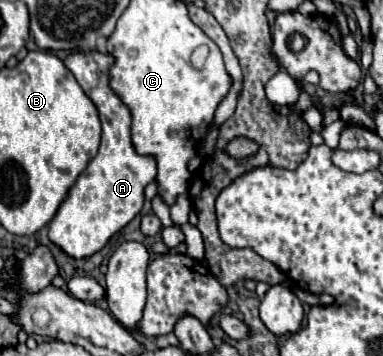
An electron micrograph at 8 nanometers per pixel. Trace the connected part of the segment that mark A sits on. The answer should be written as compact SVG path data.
M98 51L72 53L64 61L82 91L96 105L102 123L102 143L98 155L88 163L48 225L48 239L74 259L92 257L114 233L126 227L142 211L144 187L156 179L156 161L136 153L130 141L130 111L108 85L108 67L112 61L114 59L110 55L102 55Z

